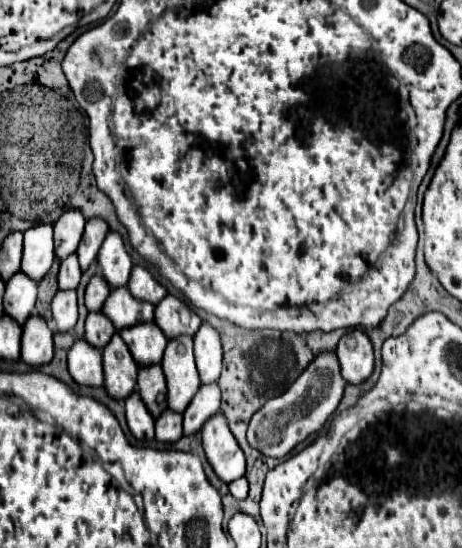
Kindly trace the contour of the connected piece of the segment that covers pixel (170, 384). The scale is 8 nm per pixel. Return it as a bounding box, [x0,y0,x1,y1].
[161,335,201,411]

